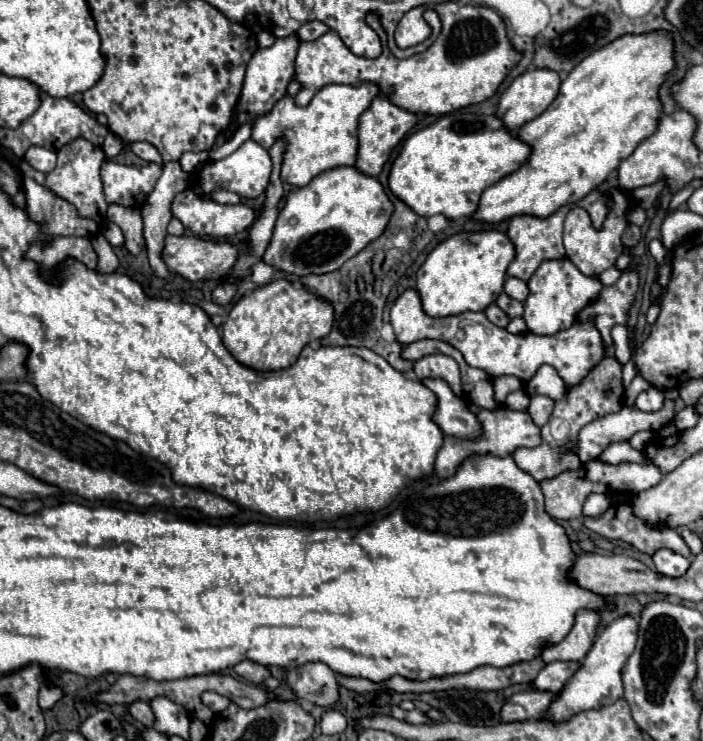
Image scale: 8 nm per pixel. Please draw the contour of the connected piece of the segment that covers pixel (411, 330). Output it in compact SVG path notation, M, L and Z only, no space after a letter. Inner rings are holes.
M415 288L405 290L391 306L391 326L395 330L399 344L411 344L423 338L447 342L465 356L465 362L469 366L481 368L493 378L511 374L517 376L519 380L529 380L541 364L551 364L553 368L557 368L565 384L573 386L605 356L605 346L593 320L577 318L571 328L561 330L553 336L537 336L531 332L509 334L505 328L491 324L483 312L463 312L445 318L431 318L423 312L421 298Z

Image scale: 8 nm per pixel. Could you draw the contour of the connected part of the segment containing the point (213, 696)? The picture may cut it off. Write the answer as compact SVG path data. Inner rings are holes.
M205 692L205 694L201 696L201 702L203 702L213 714L219 714L219 712L223 712L223 710L229 706L229 698L225 698L225 696L217 694L217 692Z

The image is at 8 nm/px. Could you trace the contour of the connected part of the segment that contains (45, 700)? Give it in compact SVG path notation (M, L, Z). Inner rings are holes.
M45 684L45 686L41 688L41 692L39 692L39 706L41 706L43 710L47 710L47 708L51 708L59 698L61 698L61 690L55 688L53 684Z

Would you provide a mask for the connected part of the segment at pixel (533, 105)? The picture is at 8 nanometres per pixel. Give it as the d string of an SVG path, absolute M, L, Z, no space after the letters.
M547 68L527 70L501 94L497 116L511 132L517 132L525 122L545 112L559 94L559 86L561 78L557 72L549 72Z

